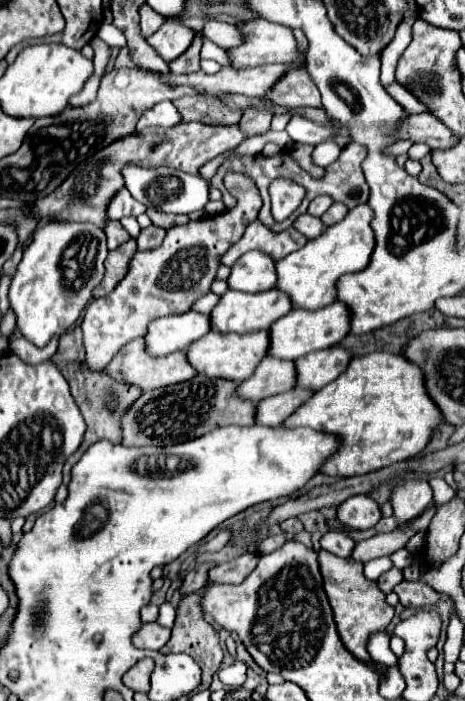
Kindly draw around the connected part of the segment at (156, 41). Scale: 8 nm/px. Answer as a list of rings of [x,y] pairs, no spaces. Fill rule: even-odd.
[[[168,20],[156,30],[152,36],[148,36],[148,42],[156,48],[156,52],[166,60],[176,60],[182,52],[188,50],[188,46],[194,40],[194,30],[182,26],[178,20]]]

